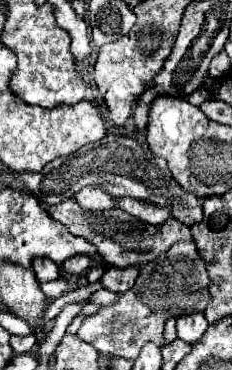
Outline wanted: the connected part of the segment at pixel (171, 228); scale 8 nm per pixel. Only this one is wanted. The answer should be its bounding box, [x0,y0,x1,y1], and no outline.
[49,201,191,267]

